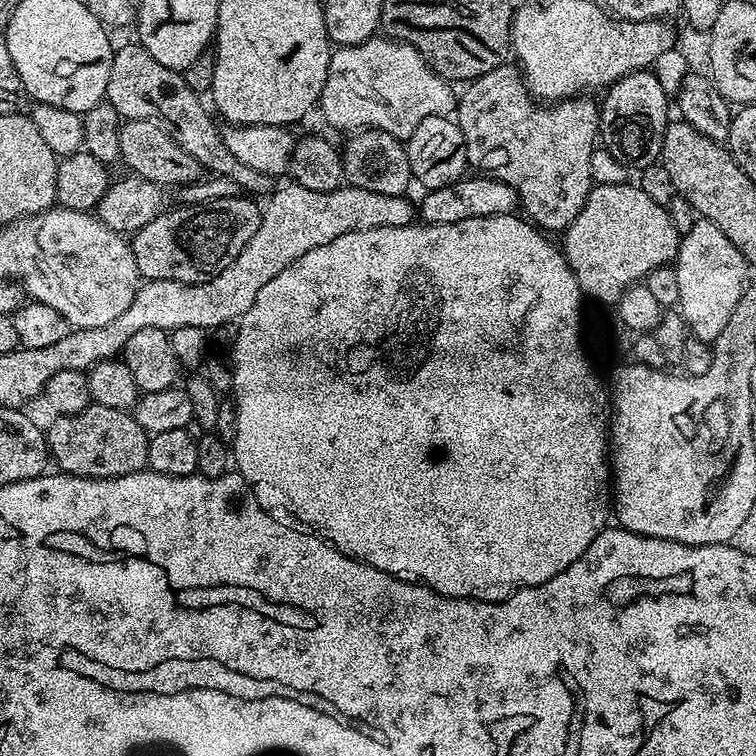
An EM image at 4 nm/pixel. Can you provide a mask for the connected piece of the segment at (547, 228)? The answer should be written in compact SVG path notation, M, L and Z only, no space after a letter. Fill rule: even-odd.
M505 62L498 65L494 70L490 70L486 74L482 74L477 80L471 81L467 85L468 88L458 96L458 103L454 109L454 119L456 125L462 130L462 138L466 142L466 154L468 155L468 168L475 170L481 176L489 176L498 182L506 182L516 192L519 207L524 208L523 215L527 217L531 223L545 233L556 234L563 233L564 229L570 226L570 222L574 222L574 218L578 218L578 210L582 210L582 206L586 202L586 198L590 194L590 190L594 187L592 175L590 174L590 154L592 149L597 147L598 133L600 130L600 110L597 101L584 100L588 98L565 98L552 103L537 102L530 95L527 84L524 83L524 73L520 71L515 63Z

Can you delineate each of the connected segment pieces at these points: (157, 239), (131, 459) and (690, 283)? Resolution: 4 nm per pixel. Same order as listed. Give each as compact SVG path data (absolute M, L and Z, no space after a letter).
M243 195L226 196L208 201L207 204L184 204L171 210L165 210L155 216L146 226L131 237L134 262L138 266L141 277L150 280L177 280L183 284L201 284L212 276L217 276L238 254L242 254L246 242L254 238L260 225L261 205L255 199L245 198Z
M89 403L78 414L73 416L57 415L52 425L47 425L48 451L54 464L61 473L69 476L89 476L91 480L113 480L126 474L143 472L148 468L149 433L138 426L135 415L122 408L111 408L101 404Z
M700 218L695 221L689 232L685 231L680 238L680 248L676 251L674 267L678 274L678 311L684 316L689 333L695 339L705 342L719 341L726 322L730 322L730 314L734 314L734 306L738 306L738 298L742 298L750 271L744 256L714 226L714 222Z

